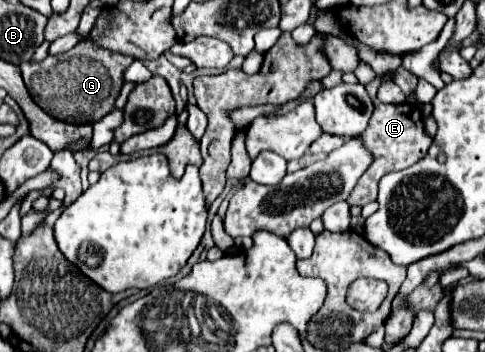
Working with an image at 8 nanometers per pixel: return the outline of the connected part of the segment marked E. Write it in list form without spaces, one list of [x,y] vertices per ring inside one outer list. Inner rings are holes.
[[[376,104],[370,124],[364,130],[364,134],[360,134],[360,136],[366,142],[366,148],[372,152],[374,162],[370,164],[366,174],[362,174],[362,178],[350,192],[348,204],[352,204],[352,206],[364,206],[364,204],[376,200],[380,178],[392,170],[400,170],[400,168],[408,168],[408,166],[416,164],[420,158],[424,158],[424,154],[432,142],[432,138],[424,130],[420,108],[414,108],[410,104]]]

